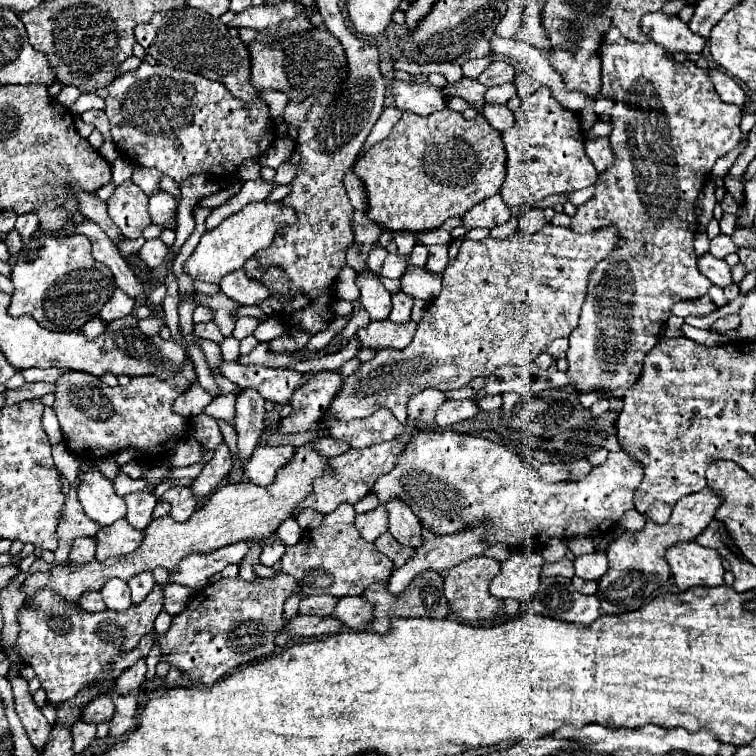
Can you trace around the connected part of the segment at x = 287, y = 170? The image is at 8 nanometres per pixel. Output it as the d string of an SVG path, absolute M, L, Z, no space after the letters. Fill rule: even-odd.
M282 163L278 169L276 169L276 177L274 177L274 183L276 185L288 185L296 175L296 169L290 165L290 163Z

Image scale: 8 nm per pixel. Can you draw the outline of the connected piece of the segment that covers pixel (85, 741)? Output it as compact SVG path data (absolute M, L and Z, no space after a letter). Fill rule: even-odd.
M76 721L70 727L70 731L72 731L72 741L74 741L76 753L82 753L92 743L92 739L96 737L96 725L84 723L84 721Z

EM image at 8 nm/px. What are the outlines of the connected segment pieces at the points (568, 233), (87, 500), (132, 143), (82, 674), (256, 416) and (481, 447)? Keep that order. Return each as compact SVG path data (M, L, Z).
M552 223L544 225L538 233L534 235L526 235L526 233L514 233L512 237L506 237L506 239L494 239L494 237L488 237L484 241L470 241L466 239L462 245L460 245L460 251L458 255L448 263L448 267L442 271L442 277L444 277L444 283L442 283L442 291L440 295L430 301L430 305L426 307L426 313L422 317L422 321L418 323L416 327L416 335L412 339L412 343L402 351L402 349L382 349L376 353L376 357L372 361L366 361L362 363L350 377L346 377L340 393L336 395L336 399L332 401L330 409L328 409L328 415L336 415L344 421L350 421L350 419L362 419L362 417L368 417L370 413L374 413L376 409L380 407L388 407L394 417L400 421L400 423L406 423L406 401L410 399L410 395L418 393L418 391L424 391L428 387L432 389L462 389L466 387L472 379L476 377L486 377L490 373L494 373L494 369L502 367L502 365L528 365L536 355L544 353L546 347L558 339L558 337L570 337L570 333L574 331L574 327L578 325L578 317L580 317L580 307L584 303L584 297L586 297L586 289L588 289L588 283L590 283L590 273L592 269L596 269L598 261L600 259L606 259L612 255L612 249L616 249L616 241L620 241L620 233L616 233L616 229L612 229L612 225L608 225L608 229L596 229L592 233L584 233L584 235L576 235L572 237L572 229L560 229Z
M96 467L84 473L84 479L78 487L78 501L82 503L84 513L100 527L108 527L126 517L124 499L114 493L112 481L102 477Z
M146 61L136 71L122 73L108 85L104 111L110 119L110 133L120 153L128 155L130 161L138 165L160 169L176 183L182 183L198 173L210 173L214 179L232 177L246 159L260 157L274 142L273 121L266 103L244 103L232 97L232 93L218 81L164 65L148 65Z
M156 585L140 605L132 605L126 613L114 613L110 609L104 613L88 613L80 605L62 601L52 591L36 593L26 605L30 607L22 607L18 615L22 661L34 667L42 689L48 693L48 701L64 703L76 697L84 685L108 685L112 657L128 653L154 629L154 619L162 611L162 585Z
M244 389L236 399L236 433L238 433L238 461L244 469L244 461L256 449L264 429L264 399L254 389Z
M416 429L412 441L404 445L404 453L396 457L392 473L376 479L378 489L374 491L382 503L392 497L408 503L422 525L436 535L456 533L480 517L492 517L496 527L488 541L514 547L518 545L518 525L526 537L536 537L542 543L552 537L602 537L628 509L634 509L634 493L642 477L640 461L632 461L620 449L576 483L542 485L534 467L484 437Z

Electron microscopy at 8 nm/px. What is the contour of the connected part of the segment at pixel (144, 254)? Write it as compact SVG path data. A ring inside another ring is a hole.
M150 239L144 243L144 247L138 251L138 255L150 269L156 269L158 265L162 265L164 257L168 255L168 247L162 239Z

